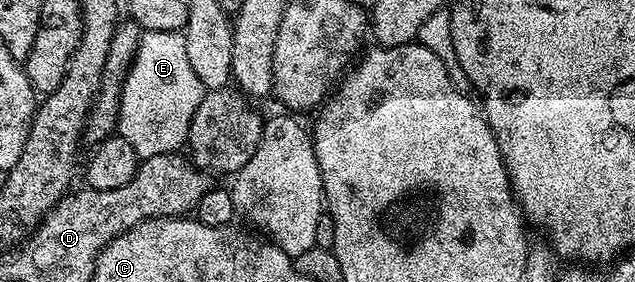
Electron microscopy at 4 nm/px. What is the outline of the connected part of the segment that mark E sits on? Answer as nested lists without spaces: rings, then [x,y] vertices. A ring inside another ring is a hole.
[[[143,31],[139,48],[119,100],[118,134],[139,154],[140,160],[178,152],[187,142],[189,125],[205,88],[189,66],[182,31]]]

